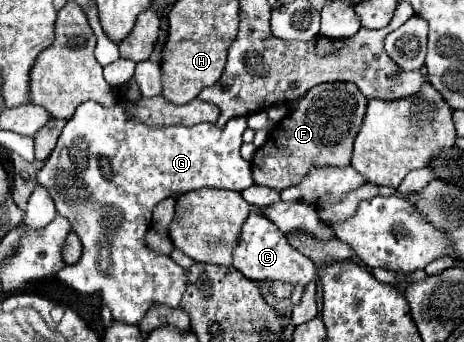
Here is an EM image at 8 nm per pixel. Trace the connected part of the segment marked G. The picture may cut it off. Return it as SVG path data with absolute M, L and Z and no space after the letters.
M96 102L80 104L36 176L38 184L42 184L52 196L58 214L68 218L72 232L76 232L82 242L80 260L72 266L64 266L58 272L58 278L82 294L100 294L102 302L112 310L112 316L126 324L140 322L152 304L178 308L186 290L186 270L170 256L158 254L146 244L152 208L164 198L198 188L222 188L234 192L250 188L254 184L252 166L240 156L242 134L248 128L246 120L246 116L232 118L224 128L218 128L212 122L200 122L196 126L148 128L130 120L120 104L112 108L104 108Z

